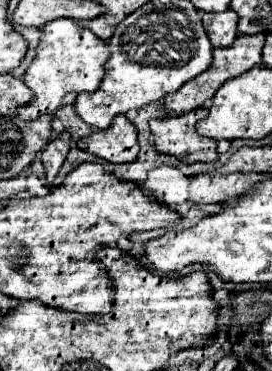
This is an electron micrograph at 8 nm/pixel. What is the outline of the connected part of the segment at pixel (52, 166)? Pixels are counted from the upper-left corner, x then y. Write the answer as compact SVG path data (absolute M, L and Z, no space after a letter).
M61 132L53 140L49 140L47 146L41 150L41 162L45 168L47 182L51 182L55 178L55 174L59 172L67 152L69 152L69 136L65 132Z

